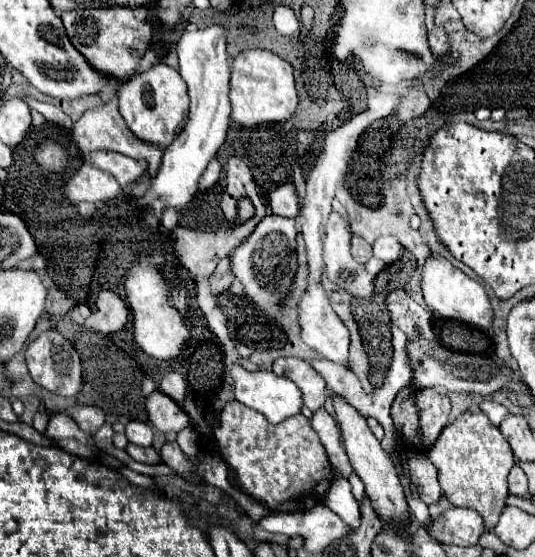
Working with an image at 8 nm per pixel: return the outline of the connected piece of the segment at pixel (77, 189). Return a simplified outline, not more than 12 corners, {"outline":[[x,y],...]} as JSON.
{"outline":[[84,163],[64,187],[72,205],[120,195],[112,173]]}

